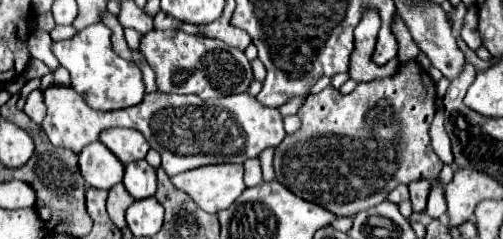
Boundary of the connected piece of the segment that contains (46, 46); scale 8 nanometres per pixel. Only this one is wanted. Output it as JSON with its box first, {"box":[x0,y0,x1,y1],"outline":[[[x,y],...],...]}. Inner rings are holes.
{"box":[27,28,60,72],"outline":[[[37,28],[30,35],[27,44],[31,57],[41,60],[48,66],[51,72],[54,72],[60,66],[60,63],[52,53],[52,40],[49,33]]]}

